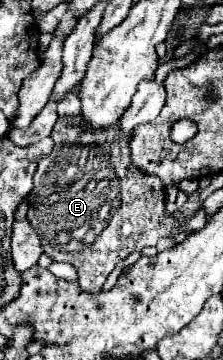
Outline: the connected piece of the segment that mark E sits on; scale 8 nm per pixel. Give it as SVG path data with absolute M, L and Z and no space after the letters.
M65 116L65 118L59 118L59 120L55 122L53 132L51 132L51 138L53 138L53 142L55 142L55 146L53 146L53 158L43 158L43 160L41 160L43 164L39 164L39 168L37 168L35 186L33 186L31 194L29 194L29 214L27 214L27 218L29 218L31 226L35 228L35 232L39 234L39 240L41 240L41 246L43 246L45 254L49 254L55 262L69 262L69 264L73 264L73 266L77 268L77 274L79 274L79 286L81 286L83 290L95 294L95 292L99 292L99 290L103 288L103 284L105 284L107 276L113 272L113 268L115 268L119 262L123 262L131 252L141 252L145 246L157 246L159 238L163 238L163 236L171 236L171 234L183 232L183 230L193 232L193 230L197 230L197 228L203 228L203 226L205 226L205 220L207 220L207 214L205 214L205 210L201 208L191 220L187 220L187 222L177 222L171 214L165 212L165 188L163 188L161 180L159 180L157 176L145 176L145 174L139 172L135 166L131 166L131 160L129 160L129 138L131 138L131 136L127 136L127 138L121 136L117 126L111 126L111 128L107 128L107 130L97 130L97 132L93 132L93 130L87 128L85 122L81 122L81 120L83 120L81 116Z

